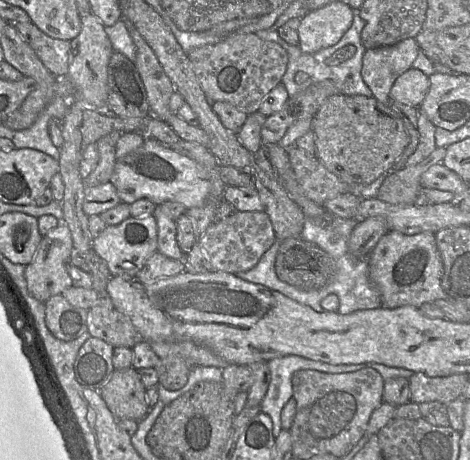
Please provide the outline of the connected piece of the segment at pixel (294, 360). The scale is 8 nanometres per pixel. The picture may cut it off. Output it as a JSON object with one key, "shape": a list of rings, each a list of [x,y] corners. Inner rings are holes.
{"shape":[[[286,355],[267,361],[271,379],[260,403],[261,412],[269,415],[273,422],[273,435],[276,438],[282,430],[281,412],[287,401],[293,396],[292,376],[300,370],[316,370],[324,373],[340,374],[361,370],[365,363],[331,365],[307,359],[298,355]]]}

